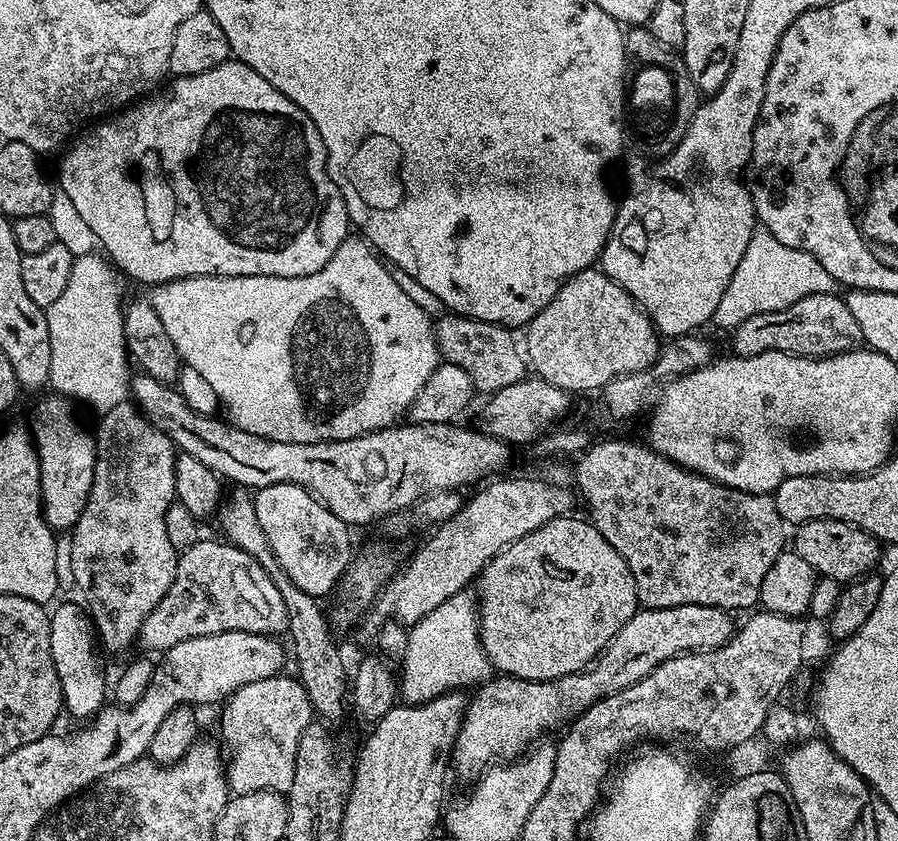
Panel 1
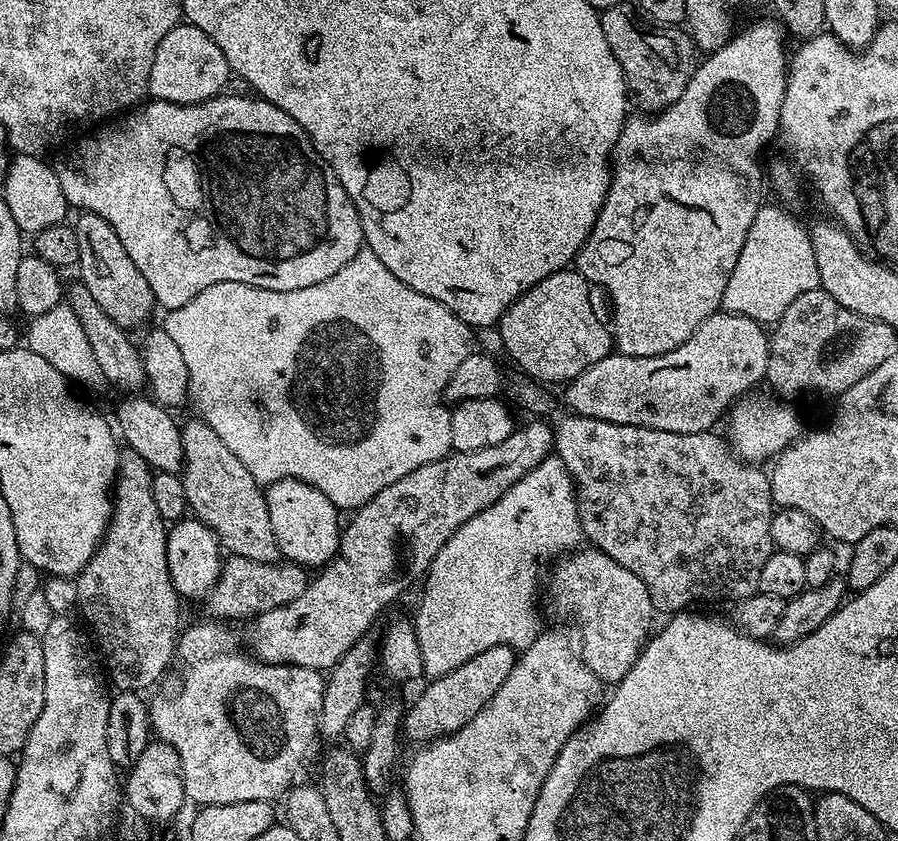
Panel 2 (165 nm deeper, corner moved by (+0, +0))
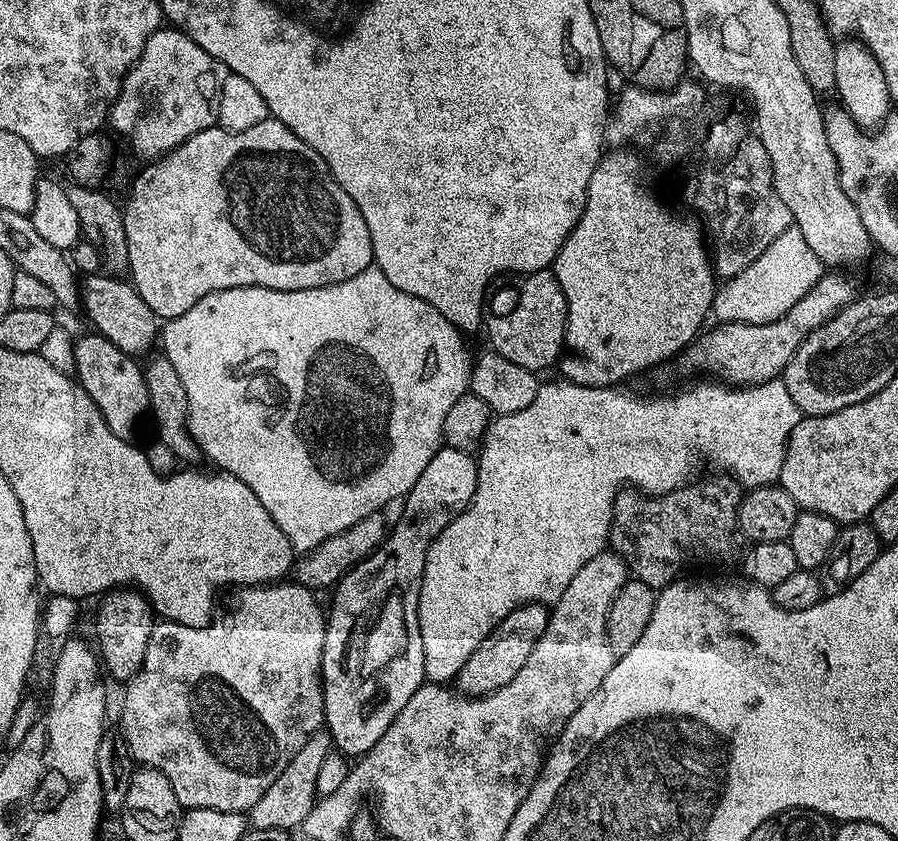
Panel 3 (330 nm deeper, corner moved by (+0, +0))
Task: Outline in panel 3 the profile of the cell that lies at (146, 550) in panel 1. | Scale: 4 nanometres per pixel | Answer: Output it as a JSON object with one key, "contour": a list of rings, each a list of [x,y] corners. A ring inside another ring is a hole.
{"contour":[[[121,586],[111,592],[105,592],[99,604],[100,609],[96,612],[96,638],[100,642],[99,659],[109,677],[112,675],[114,679],[120,680],[119,682],[127,682],[132,679],[132,675],[139,670],[146,658],[146,646],[150,642],[150,634],[154,627],[152,605],[148,603],[148,598],[143,592],[133,590],[128,586]]]}

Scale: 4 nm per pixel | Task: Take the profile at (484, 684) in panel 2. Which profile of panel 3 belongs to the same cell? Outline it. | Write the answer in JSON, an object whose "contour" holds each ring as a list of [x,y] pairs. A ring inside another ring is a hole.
{"contour":[[[523,604],[518,606],[518,610],[506,614],[506,618],[502,618],[499,626],[492,629],[482,646],[478,646],[474,654],[470,654],[466,666],[458,670],[454,681],[455,691],[473,697],[489,696],[494,694],[494,690],[502,690],[502,686],[506,686],[506,682],[510,682],[518,675],[518,670],[526,666],[530,650],[534,650],[538,638],[546,634],[549,615],[549,609],[542,604]]]}

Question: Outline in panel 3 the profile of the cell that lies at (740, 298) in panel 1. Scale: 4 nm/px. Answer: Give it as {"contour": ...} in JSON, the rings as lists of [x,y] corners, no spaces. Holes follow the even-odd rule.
{"contour":[[[796,227],[787,228],[740,274],[727,277],[717,287],[716,296],[712,299],[711,315],[716,315],[715,319],[722,324],[769,324],[782,318],[782,314],[786,314],[786,310],[790,310],[794,302],[801,300],[825,272],[826,266],[820,261],[818,254],[814,254],[814,250],[806,246],[806,238],[802,238]]]}

